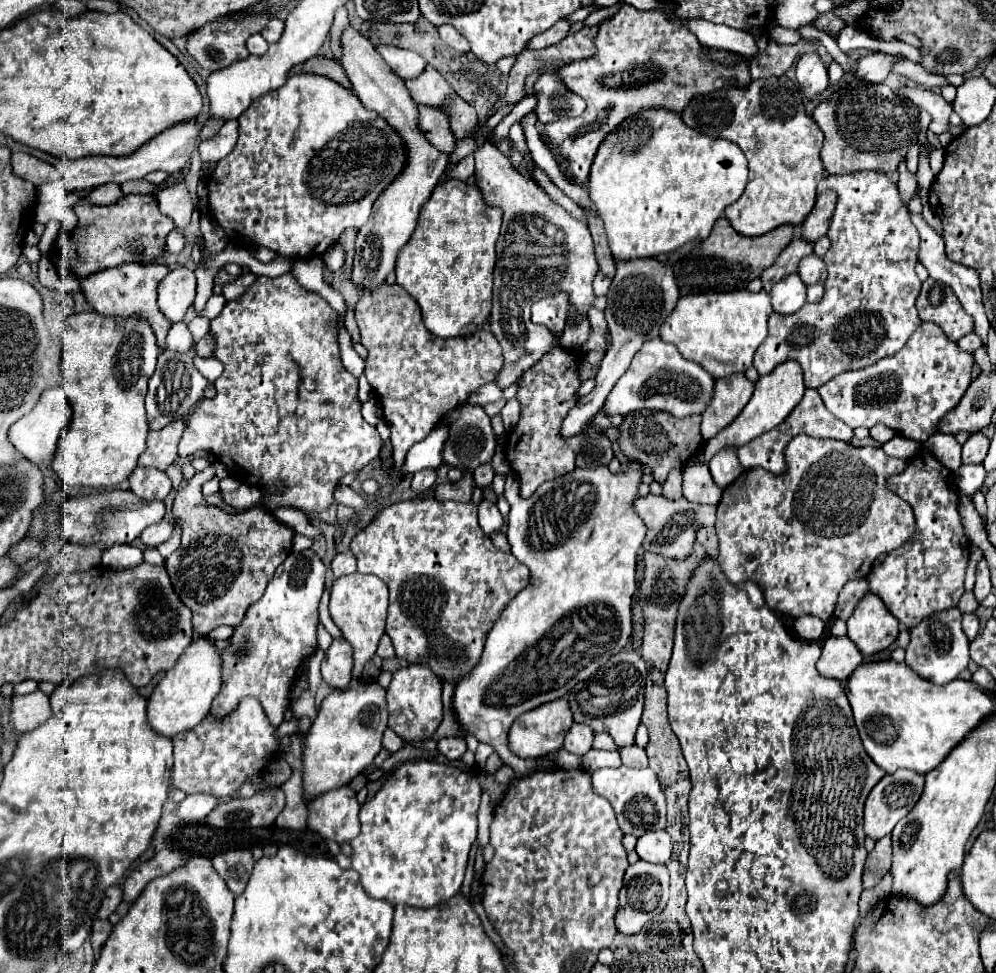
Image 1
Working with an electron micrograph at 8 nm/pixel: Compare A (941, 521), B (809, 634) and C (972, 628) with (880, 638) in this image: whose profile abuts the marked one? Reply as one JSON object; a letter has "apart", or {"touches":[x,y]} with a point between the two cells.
{"A":{"touches":[885,606]},"B":"apart","C":"apart"}

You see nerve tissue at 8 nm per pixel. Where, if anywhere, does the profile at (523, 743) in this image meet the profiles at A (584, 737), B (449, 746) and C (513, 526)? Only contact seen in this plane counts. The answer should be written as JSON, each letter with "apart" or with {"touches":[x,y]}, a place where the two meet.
{"A":{"touches":[564,735]},"B":"apart","C":{"touches":[520,716]}}

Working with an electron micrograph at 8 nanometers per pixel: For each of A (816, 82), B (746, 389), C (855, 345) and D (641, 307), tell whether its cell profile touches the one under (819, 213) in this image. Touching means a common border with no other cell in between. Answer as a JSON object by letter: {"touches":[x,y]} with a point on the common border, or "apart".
{"A":"apart","B":"apart","C":{"touches":[835,207]},"D":"apart"}

